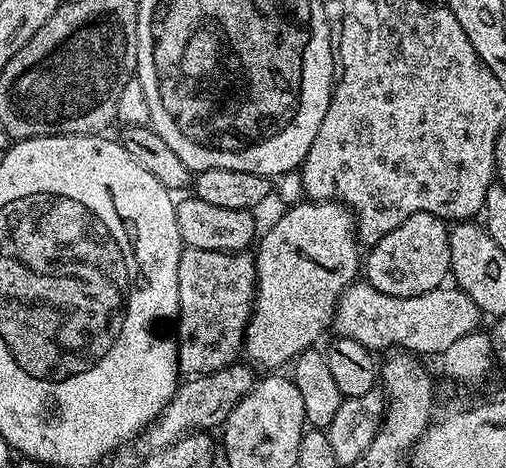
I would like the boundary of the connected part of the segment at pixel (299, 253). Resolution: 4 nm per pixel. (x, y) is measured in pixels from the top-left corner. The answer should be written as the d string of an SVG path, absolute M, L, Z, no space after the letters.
M301 200L289 205L278 224L262 234L254 257L256 301L252 317L248 320L248 332L244 335L242 354L253 367L265 366L265 371L272 372L287 367L303 350L319 343L316 341L320 333L331 327L332 317L336 315L336 307L344 291L357 281L362 270L362 246L356 233L356 219L343 202Z

